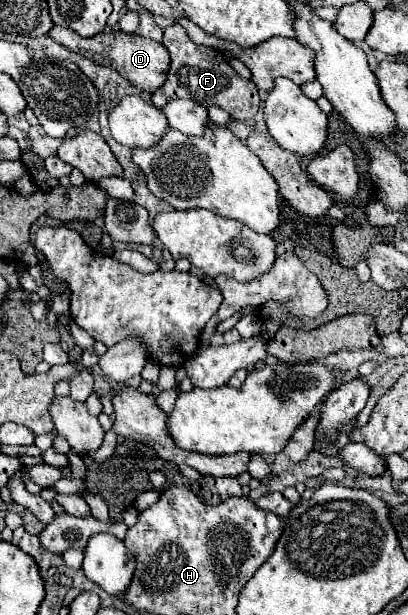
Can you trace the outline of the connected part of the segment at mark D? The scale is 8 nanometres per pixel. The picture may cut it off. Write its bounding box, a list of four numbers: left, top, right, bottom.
[48,25,170,93]

